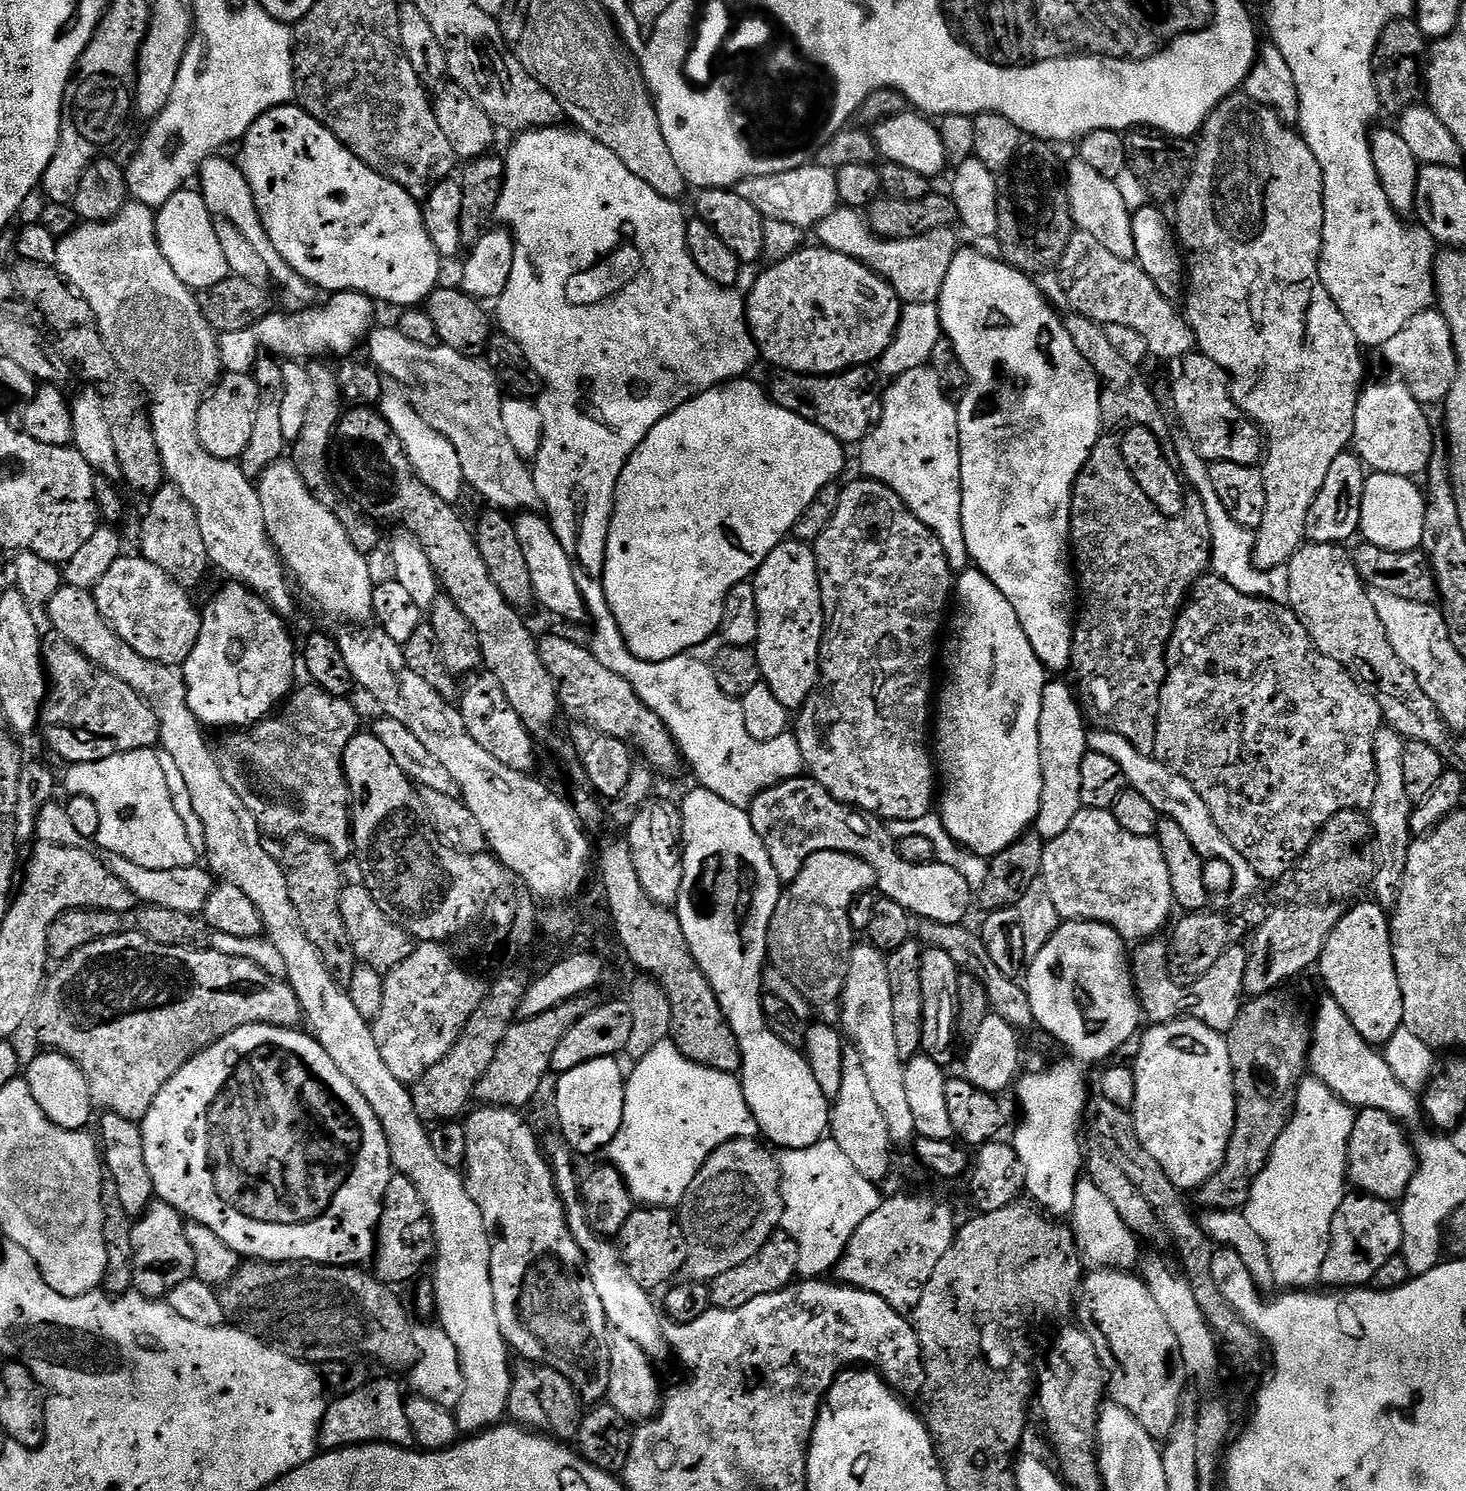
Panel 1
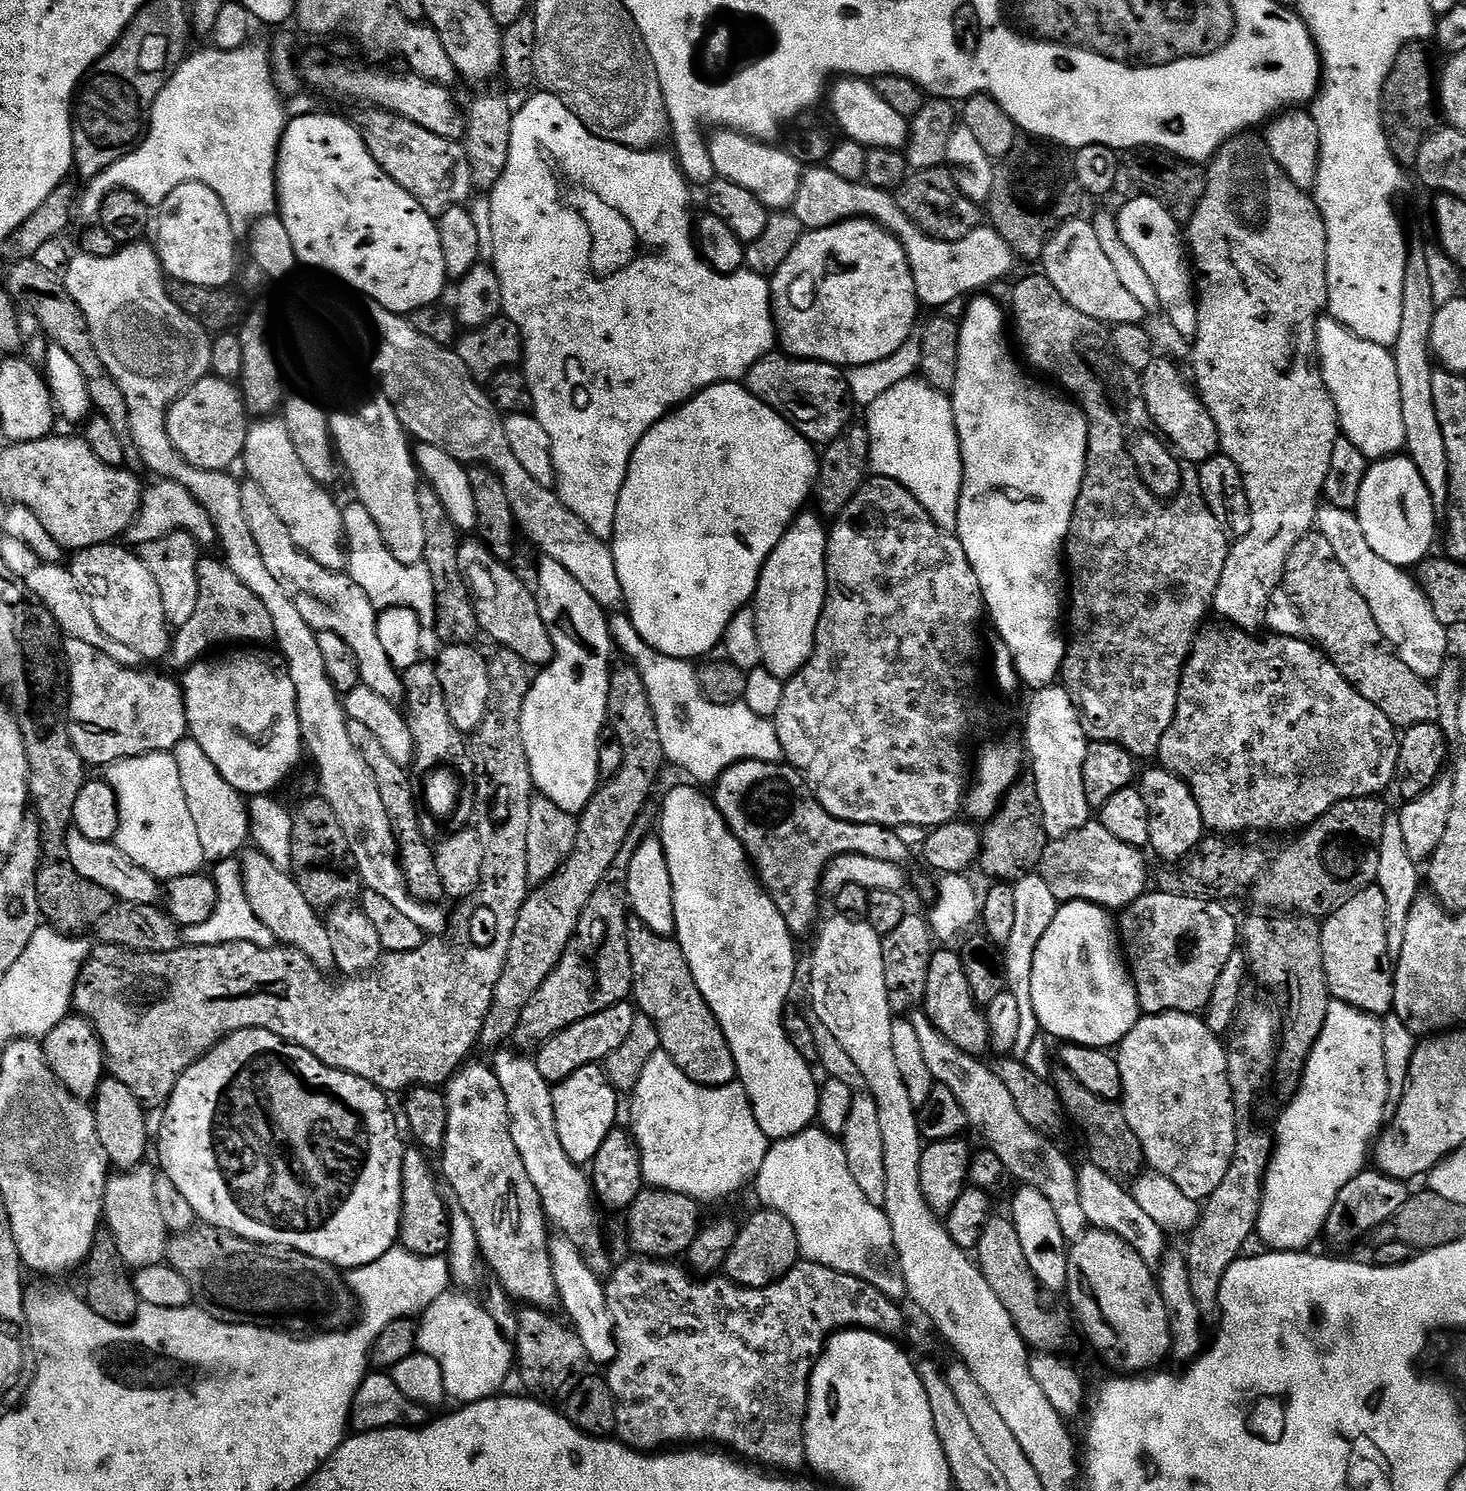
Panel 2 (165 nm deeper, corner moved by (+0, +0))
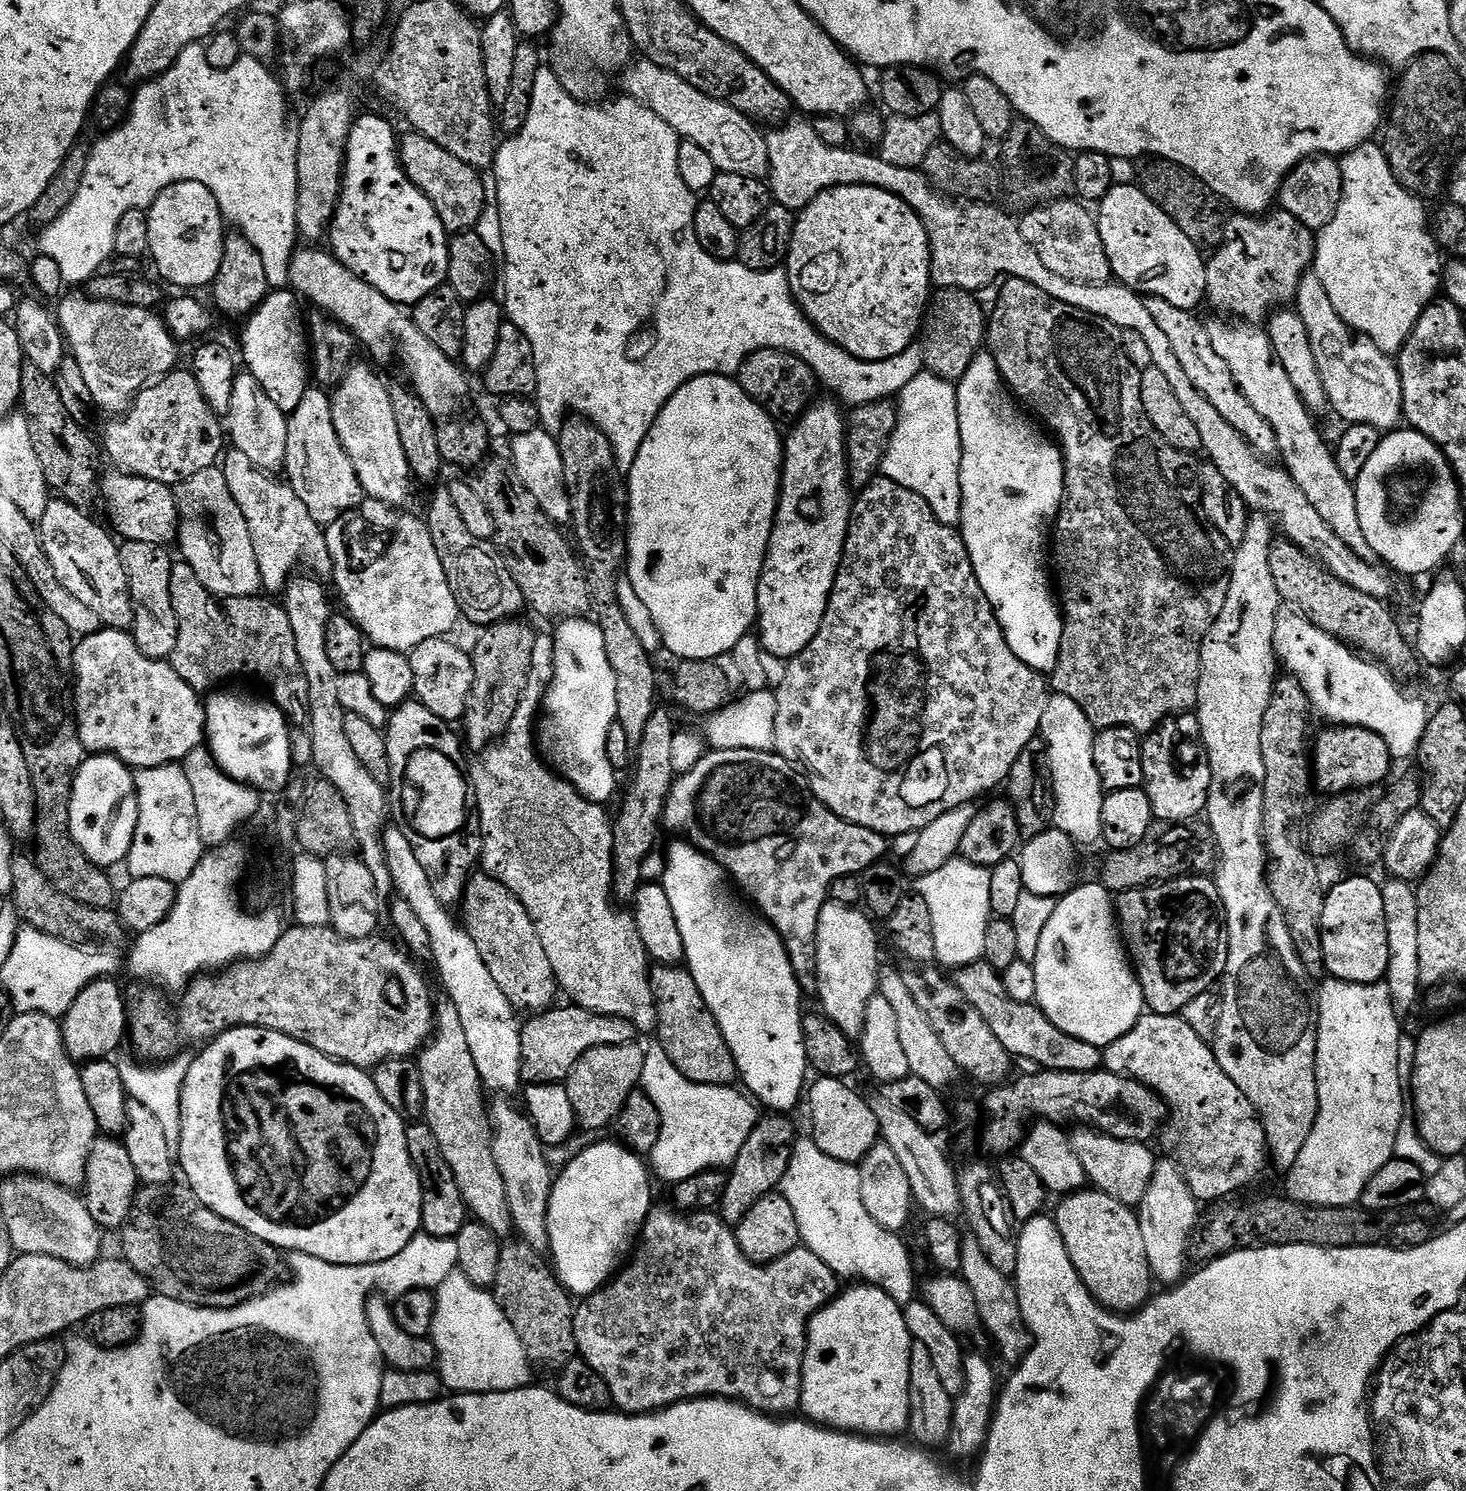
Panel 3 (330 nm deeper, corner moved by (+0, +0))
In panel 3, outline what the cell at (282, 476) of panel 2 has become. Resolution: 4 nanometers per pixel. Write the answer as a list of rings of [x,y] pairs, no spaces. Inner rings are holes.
[[[247,370],[241,371],[233,382],[233,394],[230,398],[230,408],[226,415],[226,432],[230,437],[230,444],[235,451],[246,454],[254,466],[258,466],[266,473],[276,474],[284,468],[286,458],[286,438],[288,437],[288,416],[270,398],[266,398],[266,390],[258,382],[258,378],[251,376]]]

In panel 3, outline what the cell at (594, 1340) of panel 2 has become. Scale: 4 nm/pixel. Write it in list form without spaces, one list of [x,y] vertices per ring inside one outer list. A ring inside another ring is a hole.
[[[500,1098],[490,1108],[492,1122],[492,1149],[502,1182],[506,1182],[506,1198],[510,1202],[510,1214],[519,1239],[536,1252],[544,1254],[549,1251],[548,1244],[548,1203],[554,1183],[554,1168],[548,1165],[544,1157],[546,1148],[540,1142],[538,1133],[531,1120],[521,1109],[507,1104],[507,1099]]]

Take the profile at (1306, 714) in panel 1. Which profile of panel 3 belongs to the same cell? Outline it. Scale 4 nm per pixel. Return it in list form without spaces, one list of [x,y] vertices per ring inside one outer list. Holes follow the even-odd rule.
[[[1328,726],[1325,732],[1316,740],[1316,749],[1311,749],[1310,756],[1316,759],[1316,770],[1314,766],[1314,776],[1316,772],[1316,784],[1324,794],[1339,794],[1353,790],[1372,790],[1375,784],[1383,785],[1389,777],[1394,758],[1388,751],[1386,742],[1376,732],[1371,732],[1369,728],[1358,728],[1355,726]]]

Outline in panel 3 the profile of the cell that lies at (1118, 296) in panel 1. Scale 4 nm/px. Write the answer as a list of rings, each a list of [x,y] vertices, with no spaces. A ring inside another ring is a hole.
[[[1065,198],[1063,200],[1054,200],[1051,204],[1041,204],[1037,207],[1029,208],[1021,215],[1024,217],[1019,217],[1020,233],[1022,238],[1026,238],[1030,250],[1034,250],[1034,254],[1038,254],[1038,258],[1042,258],[1042,262],[1046,265],[1046,270],[1054,270],[1054,274],[1074,282],[1106,284],[1110,280],[1111,268],[1104,253],[1100,231],[1096,229],[1096,216],[1093,213],[1088,213],[1083,207],[1087,208],[1083,203],[1077,202],[1075,199]]]

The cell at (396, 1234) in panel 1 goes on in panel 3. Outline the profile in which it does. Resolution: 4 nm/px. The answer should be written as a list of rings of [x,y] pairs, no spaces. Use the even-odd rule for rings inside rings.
[[[427,1122],[409,1123],[406,1127],[406,1146],[410,1150],[410,1158],[418,1170],[420,1185],[424,1191],[423,1231],[434,1238],[457,1237],[464,1224],[470,1220],[470,1213],[464,1204],[462,1190],[458,1190],[454,1170],[450,1170],[450,1162],[442,1158],[442,1150],[438,1146],[438,1138],[434,1138],[434,1130],[430,1130]]]

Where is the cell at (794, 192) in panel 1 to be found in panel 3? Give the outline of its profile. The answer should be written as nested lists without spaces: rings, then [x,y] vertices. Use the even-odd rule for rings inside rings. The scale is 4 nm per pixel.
[[[640,58],[629,63],[623,69],[622,75],[624,77],[621,78],[620,84],[624,87],[623,95],[654,110],[654,114],[658,114],[662,122],[670,125],[677,136],[687,143],[697,144],[702,151],[710,154],[710,162],[714,162],[717,172],[767,177],[767,141],[763,133],[760,134],[761,129],[748,117],[731,108],[726,102],[710,98],[702,94],[702,90],[694,90],[690,82],[682,82],[678,74],[649,60]]]

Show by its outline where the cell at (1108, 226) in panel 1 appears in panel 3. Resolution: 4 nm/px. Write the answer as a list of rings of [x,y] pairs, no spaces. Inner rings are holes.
[[[1157,296],[1145,299],[1144,305],[1154,318],[1156,325],[1166,334],[1166,339],[1170,342],[1170,347],[1178,358],[1183,373],[1194,384],[1194,390],[1198,390],[1198,394],[1202,394],[1202,398],[1206,398],[1206,402],[1210,402],[1210,406],[1214,406],[1214,410],[1218,410],[1218,414],[1226,422],[1230,422],[1230,426],[1252,447],[1257,456],[1275,457],[1277,455],[1276,435],[1270,422],[1266,422],[1266,418],[1262,418],[1262,414],[1258,414],[1258,410],[1254,410],[1250,402],[1246,402],[1246,398],[1241,394],[1240,388],[1230,374],[1230,366],[1226,366],[1226,362],[1222,362],[1222,358],[1218,358],[1218,353],[1210,346],[1205,325],[1199,324],[1192,317],[1193,313],[1189,309],[1170,306],[1170,302]]]

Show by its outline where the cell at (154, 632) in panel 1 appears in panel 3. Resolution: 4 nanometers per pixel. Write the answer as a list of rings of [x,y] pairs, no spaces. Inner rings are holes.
[[[49,499],[46,514],[42,514],[42,518],[38,522],[40,545],[44,547],[44,553],[58,582],[62,582],[62,586],[66,586],[66,590],[70,590],[70,594],[74,594],[74,598],[78,598],[78,602],[83,602],[89,610],[94,610],[94,614],[98,614],[103,627],[131,629],[136,619],[136,607],[132,604],[132,591],[128,585],[128,575],[122,566],[120,544],[105,525],[104,529],[102,525],[95,524],[87,516],[88,514],[85,509],[74,507],[68,500]]]

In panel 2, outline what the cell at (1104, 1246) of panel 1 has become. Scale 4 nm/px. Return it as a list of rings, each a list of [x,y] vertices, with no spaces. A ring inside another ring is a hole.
[[[923,1010],[913,1011],[910,1019],[918,1034],[918,1043],[922,1045],[922,1055],[933,1081],[946,1086],[946,1090],[950,1090],[950,1094],[962,1102],[962,1110],[966,1110],[971,1127],[984,1131],[987,1147],[998,1154],[998,1158],[1002,1158],[1002,1166],[1006,1166],[1011,1177],[1017,1176],[1021,1185],[1037,1188],[1039,1192],[1047,1194],[1054,1212],[1058,1214],[1058,1224],[1065,1241],[1079,1240],[1089,1231],[1090,1223],[1082,1208],[1082,1198],[1076,1184],[1077,1165],[1072,1165],[1067,1154],[1058,1145],[1051,1144],[1048,1141],[1051,1139],[1041,1129],[1031,1128],[1026,1118],[1018,1114],[1018,1106],[1014,1106],[1010,1090],[1006,1090],[1006,1085],[1002,1083],[1002,1078],[998,1078],[995,1070],[983,1064],[983,1059],[968,1056],[958,1050],[958,1046],[950,1043],[932,1025]]]

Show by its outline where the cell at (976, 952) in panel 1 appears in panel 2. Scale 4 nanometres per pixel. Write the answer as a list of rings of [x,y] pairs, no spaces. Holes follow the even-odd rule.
[[[1058,1066],[1054,1070],[1053,1074],[1050,1074],[1050,1079],[1052,1085],[1055,1086],[1065,1113],[1071,1121],[1073,1119],[1078,1122],[1089,1135],[1089,1163],[1122,1180],[1126,1180],[1128,1176],[1129,1178],[1135,1177],[1143,1167],[1144,1151],[1141,1149],[1141,1143],[1138,1142],[1137,1135],[1134,1134],[1129,1123],[1126,1122],[1123,1107],[1115,1101],[1102,1100],[1097,1095],[1091,1094],[1090,1090],[1082,1086],[1065,1068]]]

